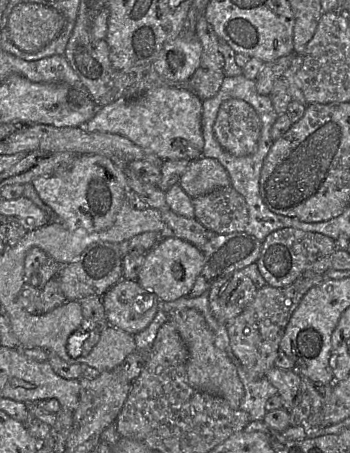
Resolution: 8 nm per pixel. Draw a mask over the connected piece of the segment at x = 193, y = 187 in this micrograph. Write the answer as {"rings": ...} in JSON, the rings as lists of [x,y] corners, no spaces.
{"rings":[[[202,156],[188,163],[178,183],[193,199],[230,186],[230,178],[226,168],[219,161]]]}

